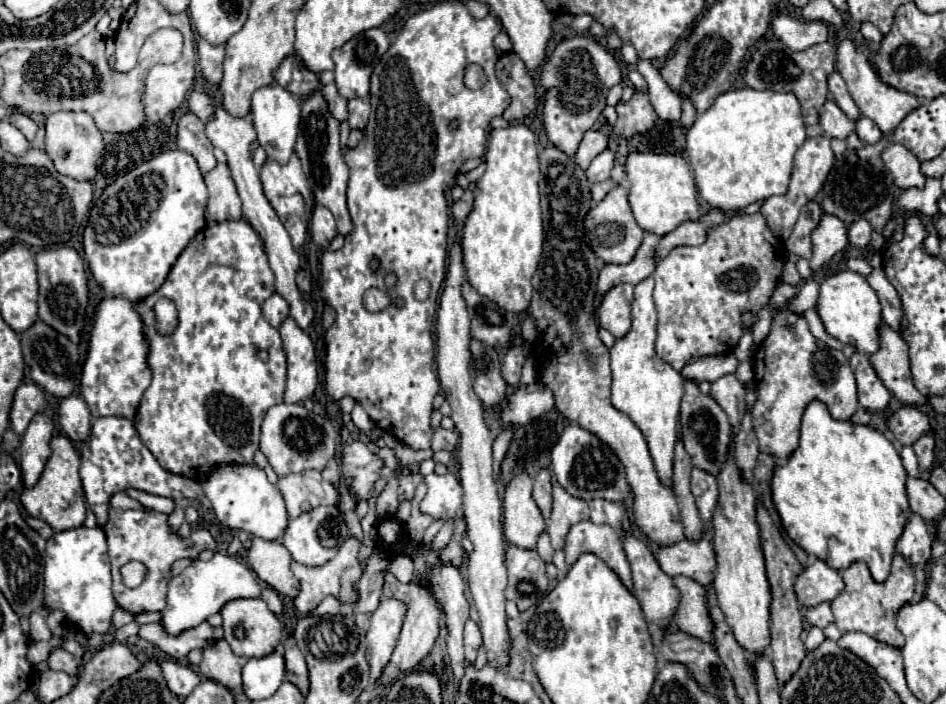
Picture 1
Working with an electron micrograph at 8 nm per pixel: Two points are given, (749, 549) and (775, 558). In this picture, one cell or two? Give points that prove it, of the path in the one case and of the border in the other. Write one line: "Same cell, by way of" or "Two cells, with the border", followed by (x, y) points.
Two cells, with the border (758, 496), (756, 500), (756, 522), (759, 526), (766, 574), (772, 591), (771, 638)

